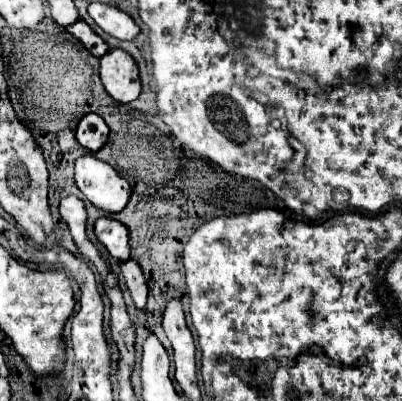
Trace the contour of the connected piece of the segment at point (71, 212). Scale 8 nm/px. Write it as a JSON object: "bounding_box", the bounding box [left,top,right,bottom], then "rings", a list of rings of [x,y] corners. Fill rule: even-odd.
{"bounding_box":[59,196,117,290],"rings":[[[65,196],[59,204],[59,214],[61,218],[67,222],[69,226],[69,232],[79,248],[79,252],[89,260],[93,262],[93,266],[97,268],[101,280],[103,280],[103,288],[109,290],[109,288],[115,288],[117,286],[117,276],[111,274],[111,270],[107,268],[107,264],[103,262],[103,258],[99,256],[99,250],[93,248],[93,244],[89,242],[87,234],[85,234],[85,220],[87,220],[87,214],[85,214],[85,204],[83,200],[77,200],[77,196]]]}

